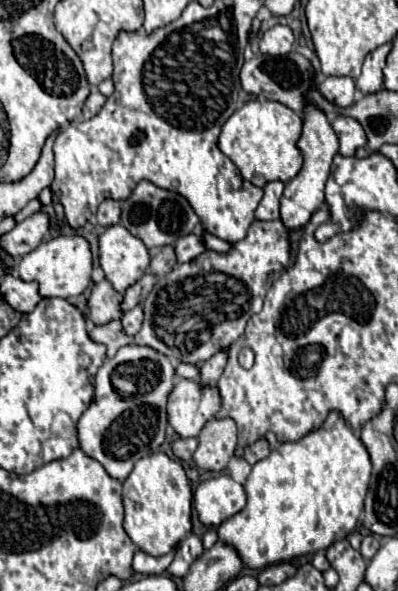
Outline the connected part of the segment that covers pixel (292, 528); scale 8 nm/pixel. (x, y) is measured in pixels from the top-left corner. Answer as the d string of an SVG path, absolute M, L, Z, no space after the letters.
M331 410L321 428L311 430L297 442L279 444L267 458L257 462L245 482L247 506L219 526L219 538L237 548L249 568L263 568L287 562L303 554L327 550L335 540L347 536L363 512L363 500L369 488L371 458L361 438L351 430L341 412Z

